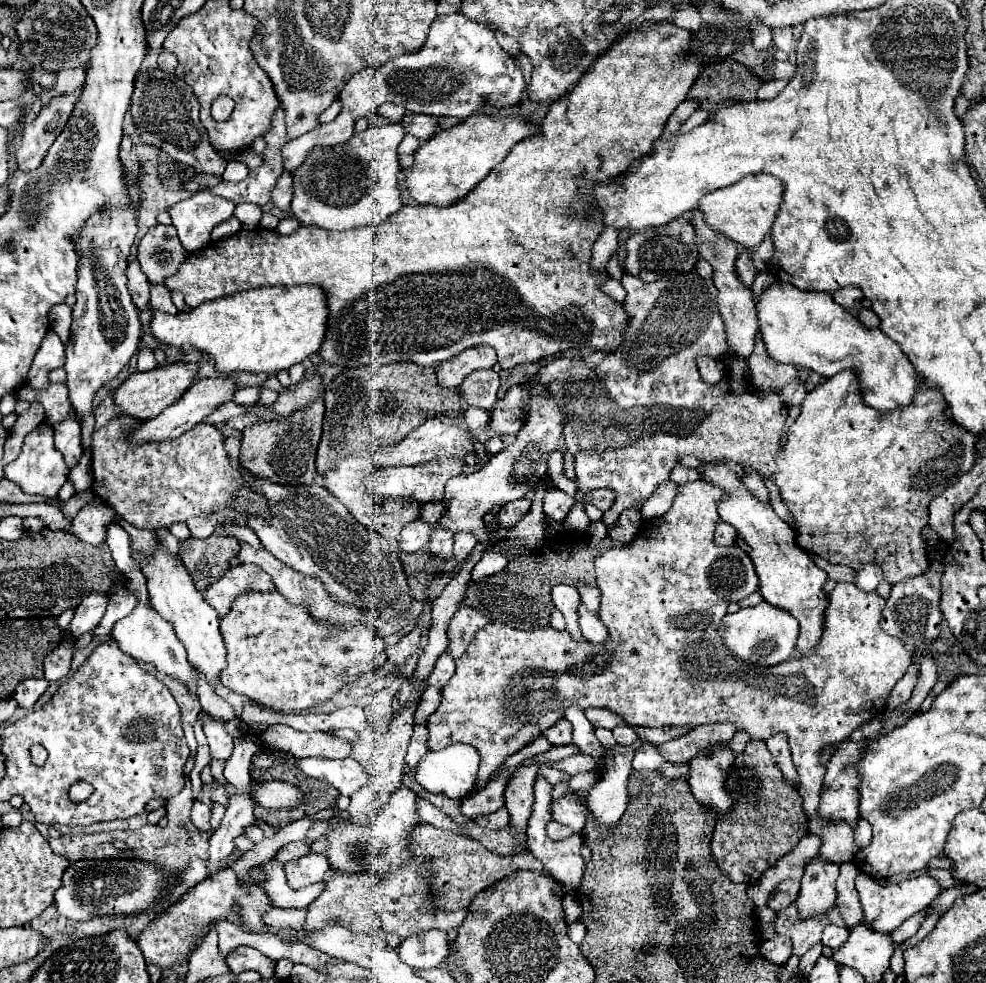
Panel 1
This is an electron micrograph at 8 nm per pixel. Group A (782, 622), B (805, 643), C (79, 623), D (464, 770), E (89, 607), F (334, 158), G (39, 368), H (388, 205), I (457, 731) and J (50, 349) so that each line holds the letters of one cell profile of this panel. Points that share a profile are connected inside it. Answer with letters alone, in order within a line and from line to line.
A
B
C E
D
F H
G J
I

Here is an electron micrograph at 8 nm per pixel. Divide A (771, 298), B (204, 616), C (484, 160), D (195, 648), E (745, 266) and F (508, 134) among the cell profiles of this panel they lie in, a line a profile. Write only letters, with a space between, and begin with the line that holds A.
A
B D
C F
E

